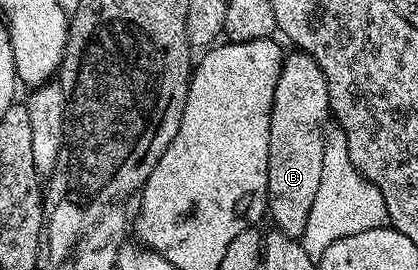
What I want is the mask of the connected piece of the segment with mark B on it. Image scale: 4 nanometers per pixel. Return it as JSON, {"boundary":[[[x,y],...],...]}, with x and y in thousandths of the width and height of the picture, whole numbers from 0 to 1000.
{"boundary":[[[689,193],[677,219],[663,322],[656,326],[636,619],[641,793],[660,830],[660,852],[687,878],[722,881],[737,826],[768,663],[773,511],[787,430],[785,315],[766,248],[730,193]]]}

